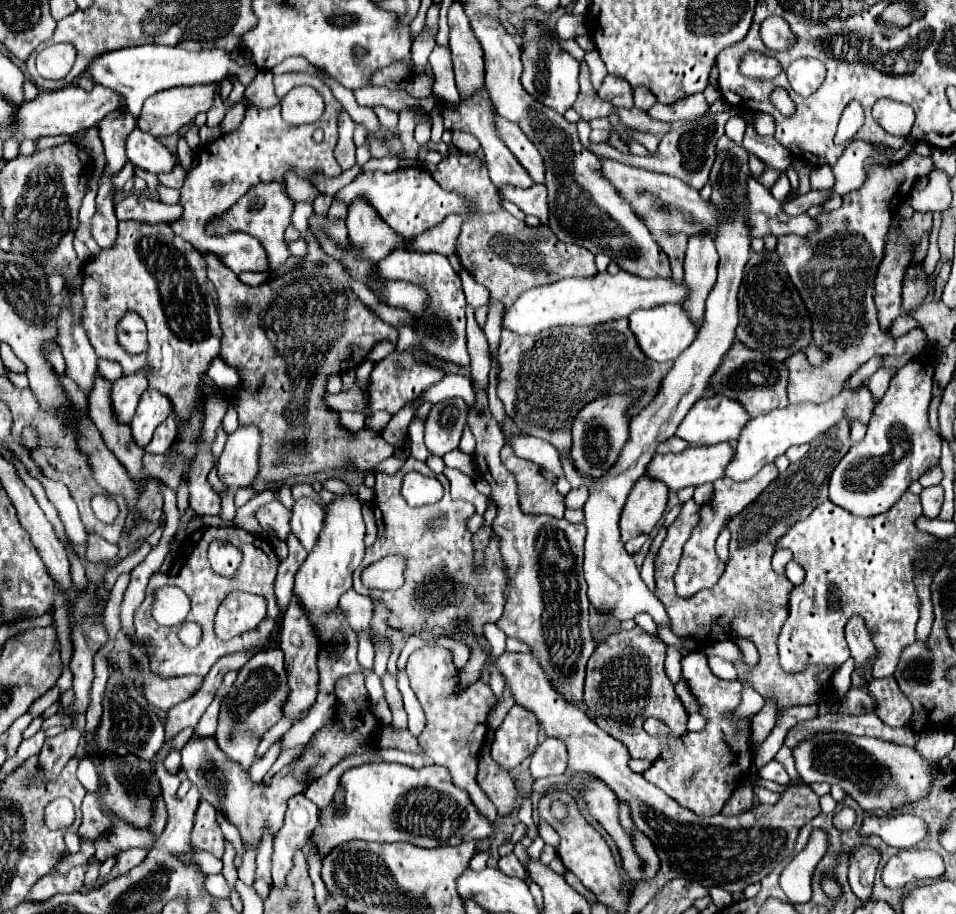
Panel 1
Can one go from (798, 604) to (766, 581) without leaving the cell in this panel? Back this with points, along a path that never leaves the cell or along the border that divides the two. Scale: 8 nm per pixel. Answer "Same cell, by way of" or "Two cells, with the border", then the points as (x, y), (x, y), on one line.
Two cells, with the border (794, 587), (788, 598), (787, 618), (784, 620), (784, 625), (781, 627), (778, 639), (776, 640), (779, 655)

